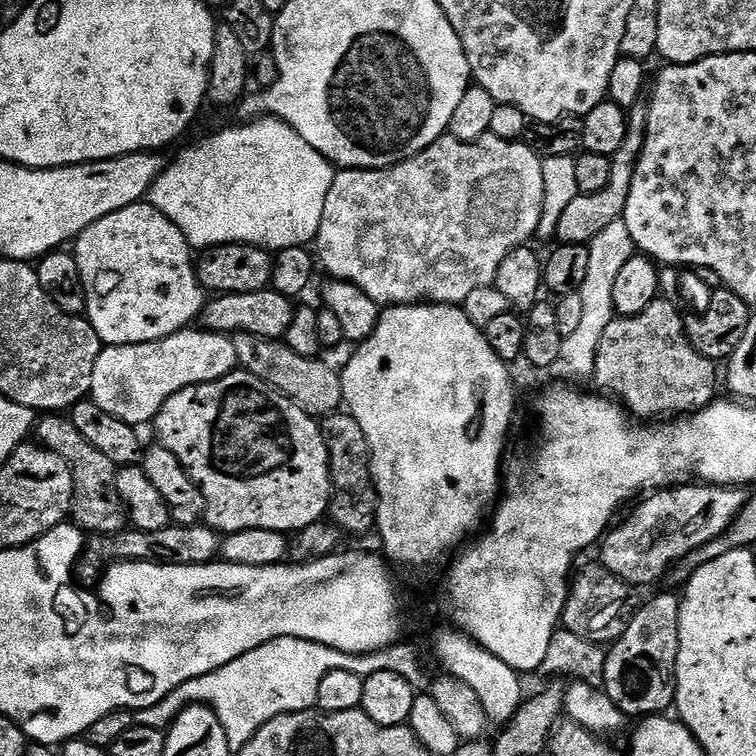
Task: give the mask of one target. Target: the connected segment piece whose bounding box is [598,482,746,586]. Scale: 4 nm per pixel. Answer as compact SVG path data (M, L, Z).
M699 482L653 491L639 501L641 504L634 512L624 521L621 519L603 537L599 545L599 563L610 570L610 574L633 586L663 581L691 552L724 535L735 522L737 514L743 510L745 499L743 487Z

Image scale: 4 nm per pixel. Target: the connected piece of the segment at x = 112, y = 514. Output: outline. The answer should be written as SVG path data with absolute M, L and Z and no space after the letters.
M45 415L39 421L38 428L48 432L44 440L42 439L43 447L58 454L68 463L72 471L76 489L72 495L71 523L85 533L96 536L112 536L115 532L123 532L126 527L126 513L118 494L116 481L118 465L110 462L110 458L106 458L102 450L90 446L90 442L86 442L86 438L78 434L78 426L74 426L67 415Z

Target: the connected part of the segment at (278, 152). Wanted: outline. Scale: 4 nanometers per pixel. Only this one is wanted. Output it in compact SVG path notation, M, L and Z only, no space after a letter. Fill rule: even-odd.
M256 118L251 122L244 122L241 128L224 128L221 132L216 132L213 136L205 138L201 144L196 144L193 148L188 148L176 161L169 163L152 184L152 189L148 191L147 199L159 210L182 234L196 250L207 250L216 248L220 244L257 244L259 248L269 250L279 250L282 248L302 248L311 245L318 234L318 226L322 222L322 210L326 210L326 194L330 194L330 186L334 182L337 169L331 160L322 155L302 134L298 134L288 125L285 120L275 118Z

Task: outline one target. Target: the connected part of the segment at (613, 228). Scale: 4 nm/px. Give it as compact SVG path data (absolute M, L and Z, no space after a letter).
M622 218L606 226L597 238L591 240L588 248L590 250L589 271L579 291L582 298L582 313L578 327L572 334L563 337L558 356L548 369L549 373L556 377L554 379L568 384L580 382L576 380L591 379L595 375L598 345L602 340L603 331L616 317L613 310L615 279L636 252L629 227Z

